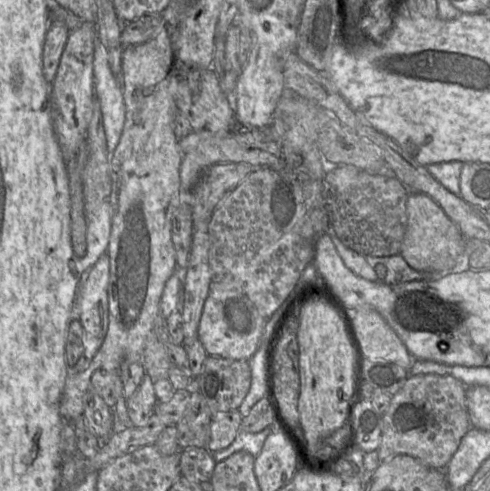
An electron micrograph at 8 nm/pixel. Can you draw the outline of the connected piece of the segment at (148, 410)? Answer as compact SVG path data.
M145 373L135 394L126 400L131 425L135 427L144 426L154 412L157 402L153 380Z

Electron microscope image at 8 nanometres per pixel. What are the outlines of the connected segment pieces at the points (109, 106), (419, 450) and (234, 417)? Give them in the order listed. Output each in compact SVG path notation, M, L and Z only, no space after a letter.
M97 37L93 57L93 87L102 113L107 152L111 156L122 135L126 108L123 86L111 72L105 47Z
M410 375L400 391L392 396L389 409L382 416L382 437L378 448L379 459L387 461L397 455L409 455L430 468L445 470L463 437L472 427L466 405L466 388L460 380L449 375Z
M238 409L217 414L211 421L206 448L210 452L218 452L229 447L241 427L242 418Z

